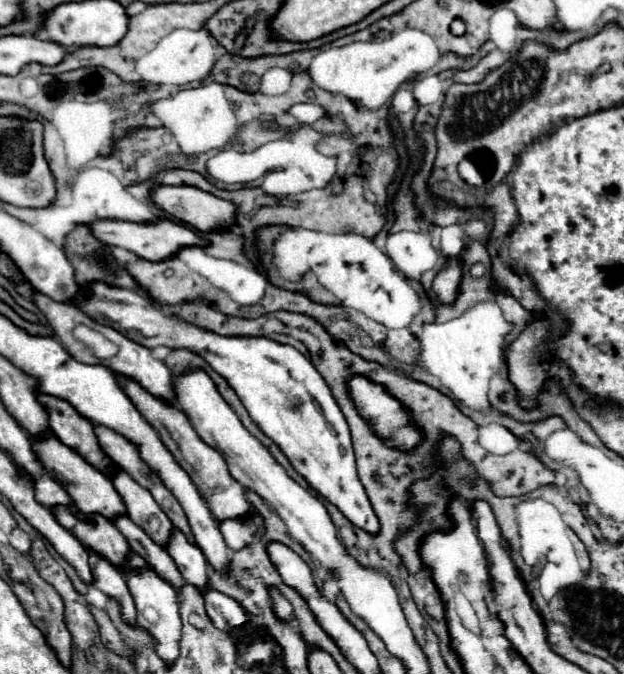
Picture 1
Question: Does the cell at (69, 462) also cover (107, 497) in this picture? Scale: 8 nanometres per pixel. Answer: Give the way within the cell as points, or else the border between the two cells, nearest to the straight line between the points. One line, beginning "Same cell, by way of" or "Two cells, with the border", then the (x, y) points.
Same cell, by way of (88, 481)

